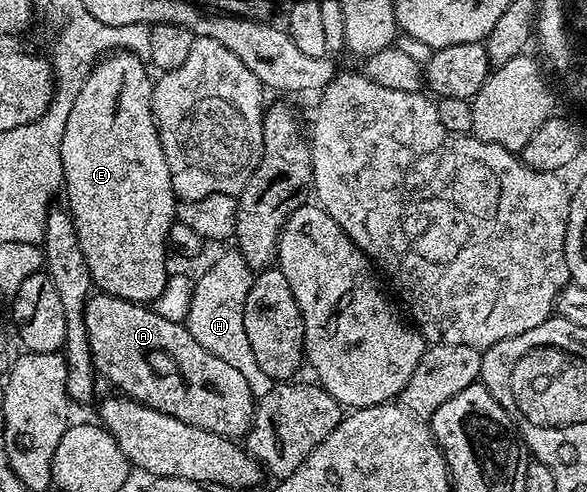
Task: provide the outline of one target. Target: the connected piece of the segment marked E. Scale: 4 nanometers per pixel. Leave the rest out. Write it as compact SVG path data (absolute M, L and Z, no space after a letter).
M108 52L98 61L72 106L60 143L60 159L63 161L65 204L76 223L80 251L84 251L91 282L113 297L154 303L168 280L166 249L168 253L170 228L176 220L176 198L158 124L154 122L154 81L146 74L146 69L147 62L130 52Z

